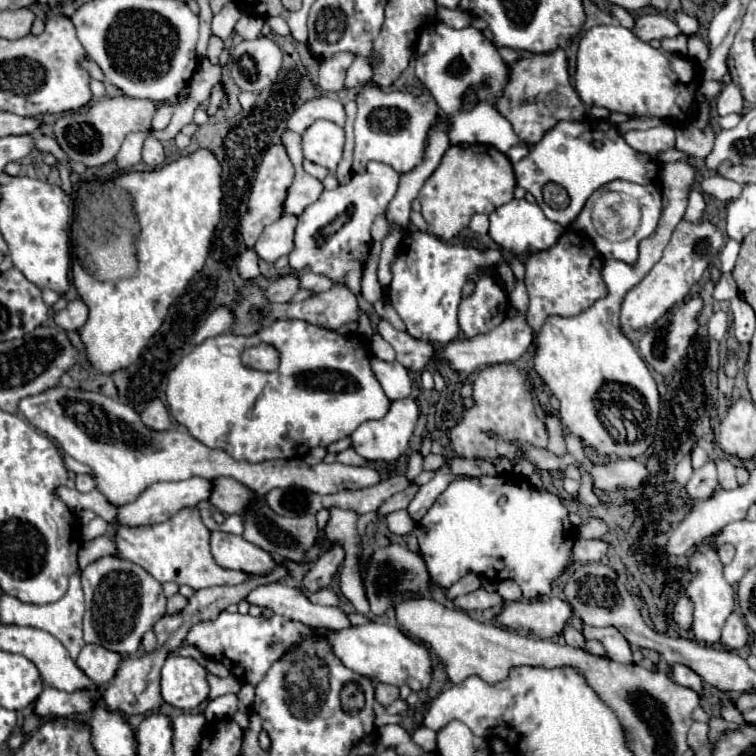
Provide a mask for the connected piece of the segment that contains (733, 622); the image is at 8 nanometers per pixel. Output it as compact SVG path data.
M731 614L721 630L721 642L731 648L731 650L739 650L739 648L745 648L747 642L749 642L749 632L747 632L747 626L743 622L743 618L739 614Z

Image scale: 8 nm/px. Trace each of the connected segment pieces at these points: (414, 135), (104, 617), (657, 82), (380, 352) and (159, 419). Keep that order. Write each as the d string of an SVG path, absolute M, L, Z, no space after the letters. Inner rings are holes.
M367 82L355 98L357 118L355 118L355 154L353 172L365 172L367 162L377 160L393 166L399 174L409 172L423 158L423 148L427 142L427 130L435 122L439 108L431 94L411 96L409 92L383 90L375 82Z
M103 556L91 562L81 570L81 584L85 592L85 642L119 654L133 654L141 644L141 636L167 612L163 586L141 566L119 556Z
M593 26L579 42L575 90L587 108L601 106L611 112L635 116L659 116L683 126L689 120L697 88L697 66L693 60L653 48L623 26Z
M373 334L373 338L371 338L371 352L379 360L385 360L385 362L393 362L395 360L395 350L379 334Z
M155 398L147 404L147 408L141 412L141 420L145 426L149 426L153 430L169 430L171 428L169 412L159 398Z

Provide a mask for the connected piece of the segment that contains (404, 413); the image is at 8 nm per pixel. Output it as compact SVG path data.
M403 398L403 400L391 402L391 408L389 408L389 412L383 418L367 420L351 434L355 452L359 456L363 456L367 462L397 460L405 452L405 448L407 448L407 442L409 442L409 438L413 434L413 428L417 424L417 416L419 416L417 404L411 398Z

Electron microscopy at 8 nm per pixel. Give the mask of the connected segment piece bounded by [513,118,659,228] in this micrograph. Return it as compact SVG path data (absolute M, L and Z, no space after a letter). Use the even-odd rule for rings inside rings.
M583 118L583 120L563 120L557 122L527 154L527 158L519 160L517 164L513 164L515 170L515 178L517 184L523 186L527 192L531 192L537 198L539 208L545 212L545 216L557 224L561 224L563 228L567 228L581 212L581 208L585 206L587 198L601 188L603 184L621 178L627 182L635 182L635 184L651 184L655 182L657 174L659 174L659 162L649 154L637 152L635 148L631 148L623 136L619 134L617 126L607 122L607 120L593 120L593 118ZM599 140L603 144L603 148L593 148L593 142ZM555 182L559 186L563 186L571 198L571 204L565 210L553 210L551 206L547 206L543 202L541 190L545 184Z

